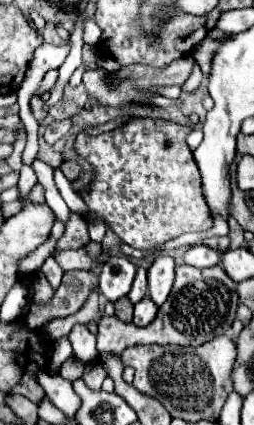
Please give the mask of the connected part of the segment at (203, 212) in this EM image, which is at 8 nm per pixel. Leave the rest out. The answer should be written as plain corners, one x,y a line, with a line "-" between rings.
133,119
123,127
89,137
77,135
75,151
95,167
91,191
81,193
91,217
105,221
133,249
153,249
183,233
205,233
213,227
207,201
201,193
201,175
185,143
189,127

